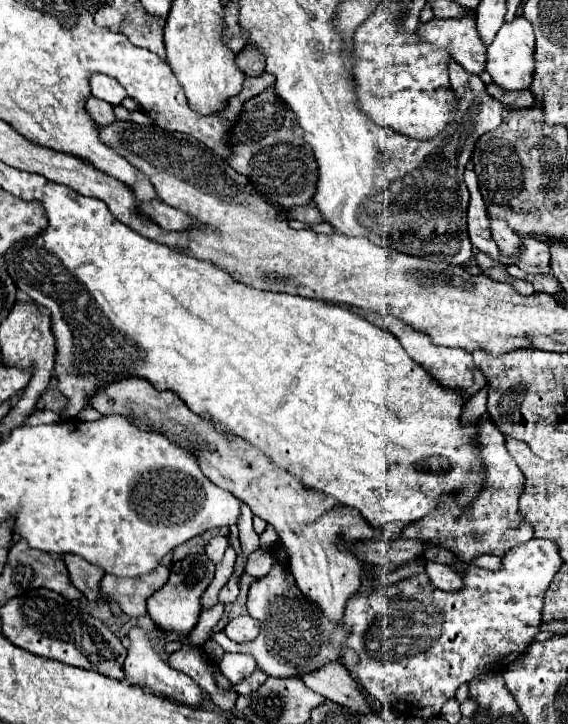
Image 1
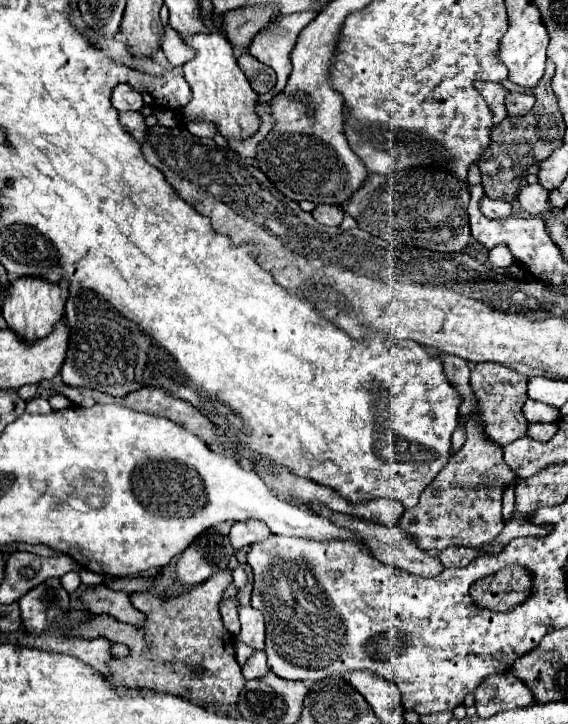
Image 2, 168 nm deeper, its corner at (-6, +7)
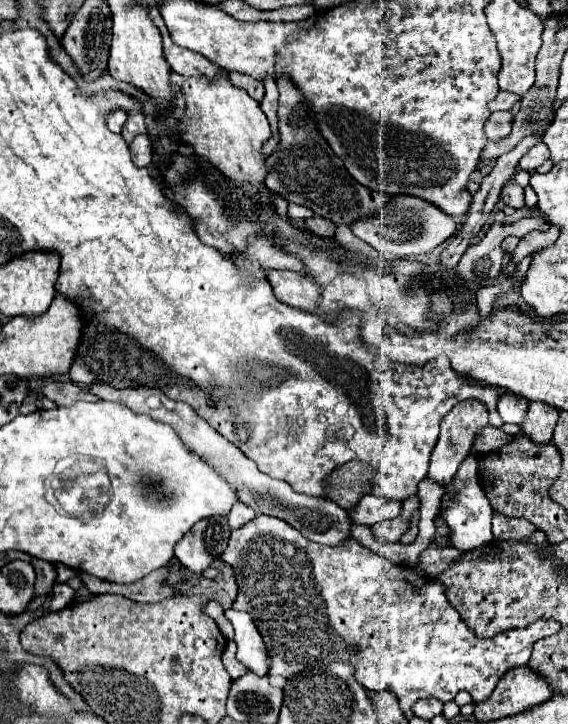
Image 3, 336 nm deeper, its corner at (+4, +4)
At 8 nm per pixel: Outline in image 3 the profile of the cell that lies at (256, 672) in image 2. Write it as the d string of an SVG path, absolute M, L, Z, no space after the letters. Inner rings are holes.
M228 641L228 645L226 645L226 651L224 651L224 667L226 667L226 671L232 677L238 677L238 675L244 675L246 673L246 667L240 665L238 659L236 659L236 643L234 641Z

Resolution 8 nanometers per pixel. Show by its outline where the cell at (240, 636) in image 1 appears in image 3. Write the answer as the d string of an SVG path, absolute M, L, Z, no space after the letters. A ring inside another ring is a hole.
M226 609L224 611L226 617L230 619L230 623L234 625L234 641L238 645L238 661L244 663L252 673L264 677L268 675L268 669L270 669L270 655L268 655L268 649L262 641L262 635L260 631L254 627L254 621L250 615L246 613L240 613L240 611L234 611L234 609Z

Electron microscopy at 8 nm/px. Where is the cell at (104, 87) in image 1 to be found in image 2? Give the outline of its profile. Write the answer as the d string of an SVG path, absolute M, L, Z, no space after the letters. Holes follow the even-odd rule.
M118 84L112 92L112 106L116 110L140 110L144 106L142 96L128 84Z

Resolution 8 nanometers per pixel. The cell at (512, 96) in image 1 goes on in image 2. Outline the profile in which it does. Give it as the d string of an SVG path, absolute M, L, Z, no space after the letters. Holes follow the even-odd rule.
M508 92L506 96L506 110L508 116L522 116L524 112L528 112L534 106L534 94L526 94L526 92Z

